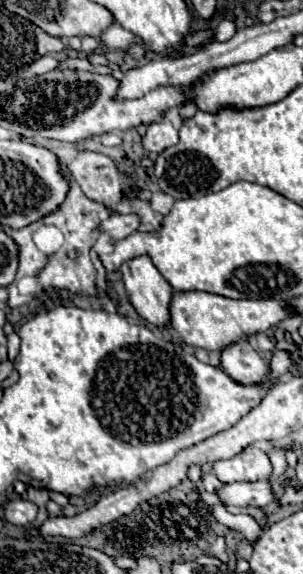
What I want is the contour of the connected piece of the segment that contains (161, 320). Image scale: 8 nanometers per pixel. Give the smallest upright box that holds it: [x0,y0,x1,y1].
[122,257,172,327]

